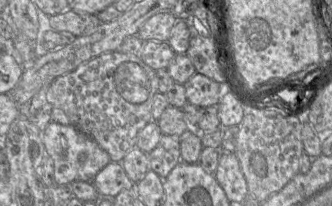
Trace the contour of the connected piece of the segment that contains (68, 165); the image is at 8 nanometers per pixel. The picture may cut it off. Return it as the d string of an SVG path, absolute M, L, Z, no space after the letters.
M51 121L43 131L46 153L54 163L55 185L64 186L75 181L92 181L111 160L109 154L91 137L76 128Z

